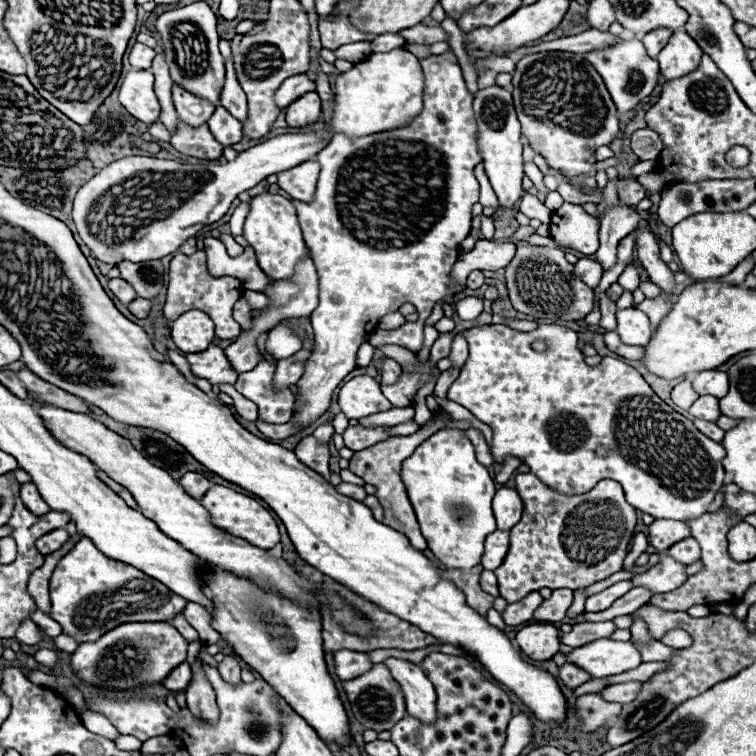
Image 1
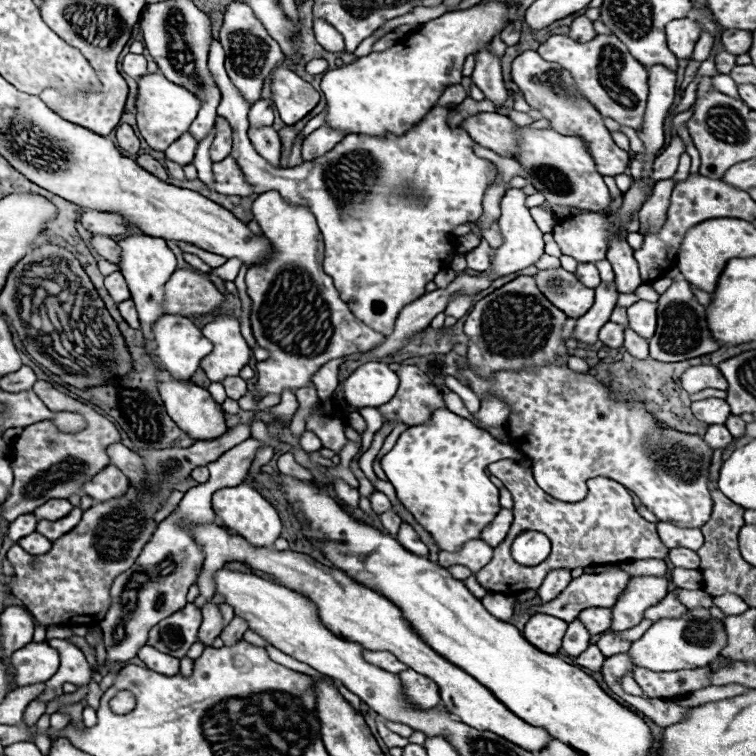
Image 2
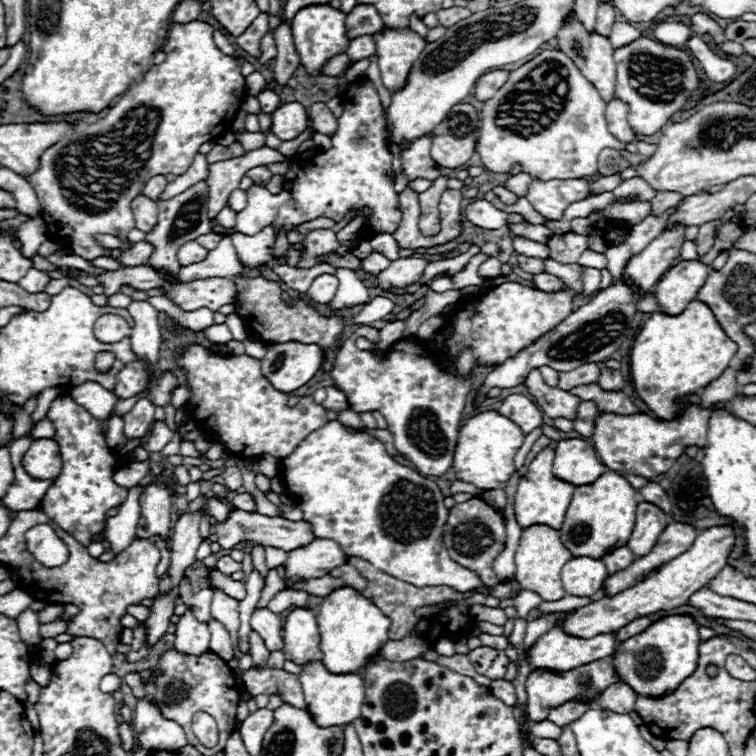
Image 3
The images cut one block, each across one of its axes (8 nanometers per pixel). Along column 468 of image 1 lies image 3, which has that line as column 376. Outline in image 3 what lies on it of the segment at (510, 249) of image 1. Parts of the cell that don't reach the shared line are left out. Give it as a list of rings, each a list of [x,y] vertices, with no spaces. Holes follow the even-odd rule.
[[[372,252],[368,258],[362,260],[362,270],[372,272],[372,274],[378,274],[380,270],[384,270],[388,266],[390,266],[390,260],[380,252]]]

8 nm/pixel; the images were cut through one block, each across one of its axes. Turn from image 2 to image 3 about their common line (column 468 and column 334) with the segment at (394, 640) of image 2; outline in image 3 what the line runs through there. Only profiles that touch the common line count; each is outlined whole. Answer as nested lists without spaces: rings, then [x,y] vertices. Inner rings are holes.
[[[310,662],[300,672],[302,692],[306,710],[312,716],[312,720],[318,726],[340,726],[352,724],[356,718],[360,718],[360,708],[364,702],[364,682],[362,678],[354,674],[330,674],[322,662]]]

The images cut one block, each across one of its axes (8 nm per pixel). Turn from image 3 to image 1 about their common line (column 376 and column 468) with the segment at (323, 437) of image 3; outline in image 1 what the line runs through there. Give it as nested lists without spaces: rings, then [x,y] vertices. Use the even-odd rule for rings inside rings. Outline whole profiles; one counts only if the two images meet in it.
[[[440,430],[422,442],[402,464],[402,482],[416,510],[422,536],[446,570],[468,570],[480,564],[484,538],[496,530],[492,514],[494,480],[476,460],[474,446],[462,430]]]

